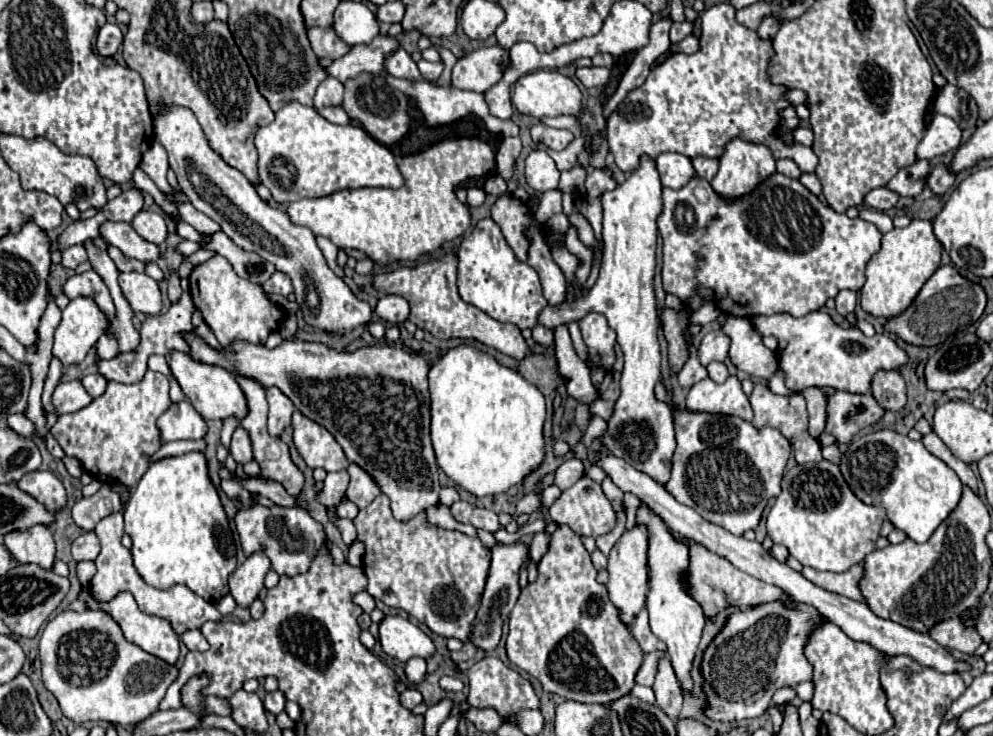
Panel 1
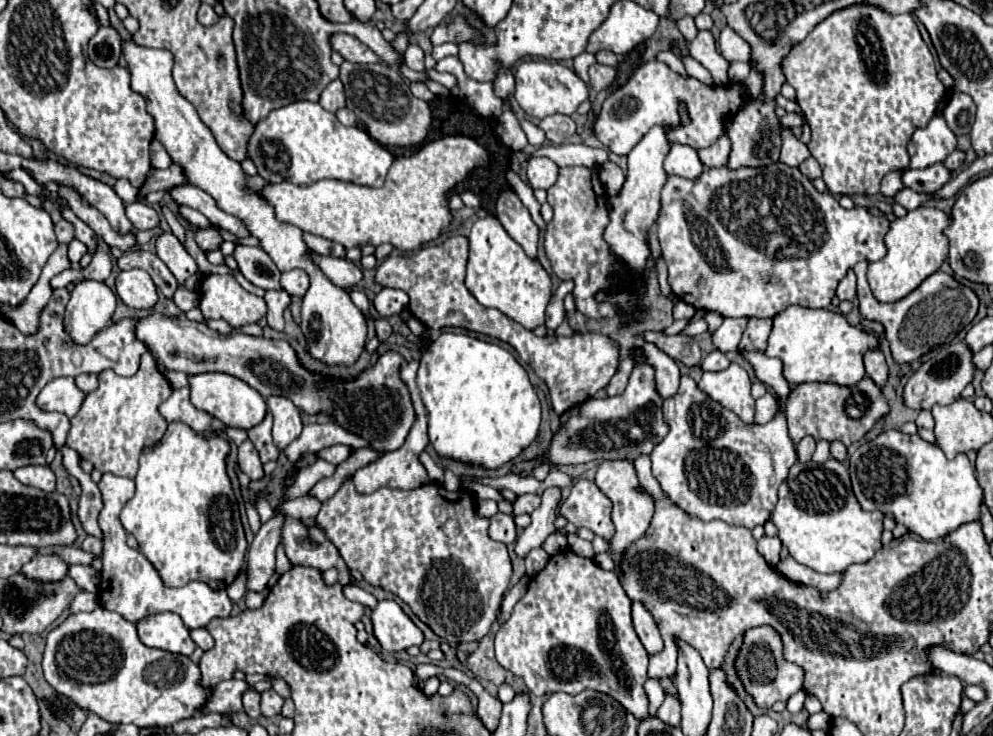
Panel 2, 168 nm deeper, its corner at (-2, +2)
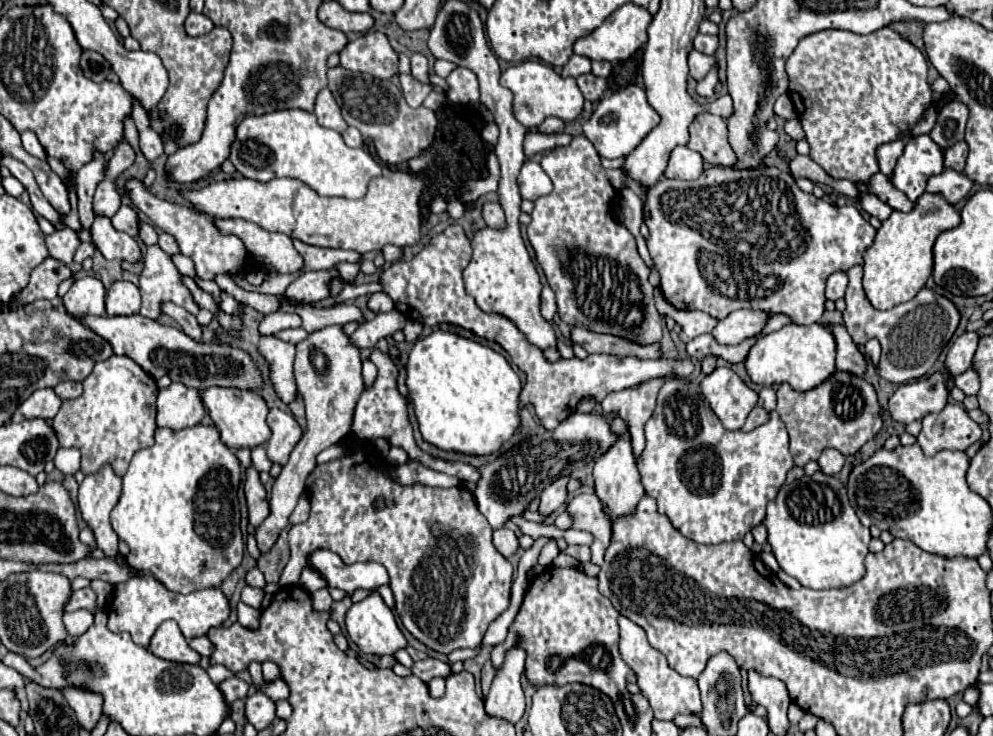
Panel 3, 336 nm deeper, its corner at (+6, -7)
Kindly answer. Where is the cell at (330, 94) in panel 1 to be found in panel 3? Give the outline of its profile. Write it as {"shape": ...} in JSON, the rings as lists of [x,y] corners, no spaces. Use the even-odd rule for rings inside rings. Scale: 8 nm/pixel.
{"shape":[[[322,89],[316,97],[316,109],[314,109],[314,115],[318,117],[318,123],[324,125],[324,127],[330,127],[330,129],[336,129],[338,133],[342,133],[348,125],[346,121],[342,119],[342,113],[340,113],[340,107],[338,103],[334,101],[332,93],[328,89]]]}

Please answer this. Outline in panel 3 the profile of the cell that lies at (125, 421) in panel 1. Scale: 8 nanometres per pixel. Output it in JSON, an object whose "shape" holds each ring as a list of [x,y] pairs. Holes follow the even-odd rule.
{"shape":[[[112,355],[110,359],[96,363],[94,371],[84,379],[84,393],[78,399],[64,401],[58,415],[52,419],[52,427],[58,435],[60,447],[74,447],[82,453],[82,473],[92,475],[100,471],[104,465],[112,465],[114,473],[118,477],[126,475],[126,469],[130,465],[132,455],[138,449],[150,447],[154,443],[154,431],[156,431],[156,395],[158,387],[156,381],[142,371],[130,357],[118,357]]]}

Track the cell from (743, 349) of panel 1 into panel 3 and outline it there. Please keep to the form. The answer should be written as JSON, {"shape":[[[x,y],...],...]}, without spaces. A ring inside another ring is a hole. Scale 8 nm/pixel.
{"shape":[[[676,377],[668,379],[658,393],[656,411],[646,423],[646,449],[638,459],[646,495],[654,497],[656,493],[658,511],[664,513],[684,537],[696,543],[744,539],[752,527],[762,523],[768,501],[774,499],[792,467],[794,461],[788,451],[788,431],[776,411],[770,411],[768,421],[750,433],[728,431],[702,397],[700,387],[694,381],[680,381]]]}

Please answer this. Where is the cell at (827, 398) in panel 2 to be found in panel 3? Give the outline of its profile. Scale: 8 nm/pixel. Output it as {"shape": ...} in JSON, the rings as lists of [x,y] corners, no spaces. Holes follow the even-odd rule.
{"shape":[[[836,371],[826,383],[804,393],[794,391],[790,385],[780,385],[776,411],[786,423],[790,453],[798,467],[804,467],[812,459],[816,461],[828,447],[838,449],[842,455],[854,455],[882,429],[880,405],[874,387],[866,379],[844,371]]]}

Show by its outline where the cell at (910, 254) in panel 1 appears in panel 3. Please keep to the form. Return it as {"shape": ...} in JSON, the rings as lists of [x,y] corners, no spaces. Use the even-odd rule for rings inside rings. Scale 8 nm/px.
{"shape":[[[924,193],[910,213],[892,211],[892,215],[882,221],[876,233],[874,245],[864,255],[864,293],[876,309],[890,309],[898,303],[912,299],[928,281],[934,269],[934,241],[942,231],[956,227],[960,215],[956,209],[938,199],[938,195]]]}

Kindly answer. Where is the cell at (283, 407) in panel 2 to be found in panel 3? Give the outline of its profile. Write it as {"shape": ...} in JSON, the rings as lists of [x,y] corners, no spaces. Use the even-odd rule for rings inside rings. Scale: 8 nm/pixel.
{"shape":[[[270,409],[266,421],[272,429],[270,439],[266,441],[266,453],[272,463],[284,465],[286,459],[290,457],[290,451],[302,437],[302,427],[296,423],[294,415],[280,409]]]}

